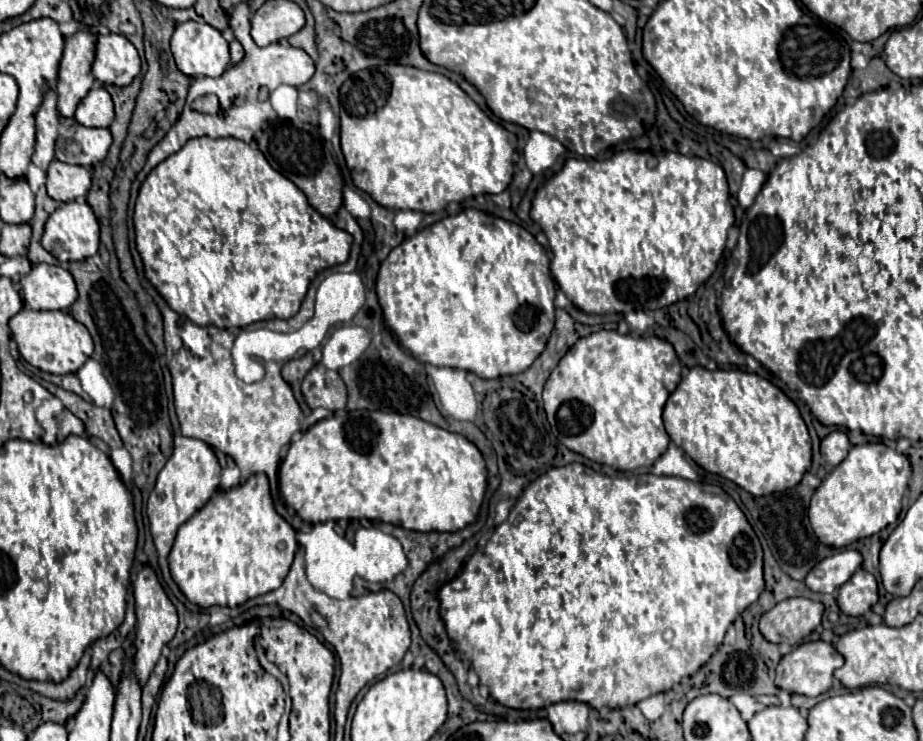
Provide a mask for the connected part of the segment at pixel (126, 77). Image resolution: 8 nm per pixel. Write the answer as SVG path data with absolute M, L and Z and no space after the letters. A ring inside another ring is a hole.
M122 34L96 36L92 74L102 84L128 86L140 74L140 56L134 44Z

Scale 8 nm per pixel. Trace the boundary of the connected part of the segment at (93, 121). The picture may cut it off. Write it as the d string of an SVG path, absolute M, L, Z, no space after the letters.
M94 86L78 104L76 116L80 124L92 128L108 128L114 120L114 104L104 86Z

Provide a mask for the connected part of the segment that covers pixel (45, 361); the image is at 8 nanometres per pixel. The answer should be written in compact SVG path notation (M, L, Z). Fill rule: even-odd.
M22 308L8 322L10 334L18 344L18 350L26 362L50 372L50 374L72 374L92 356L92 336L84 324L76 322L68 312L60 310L30 310Z

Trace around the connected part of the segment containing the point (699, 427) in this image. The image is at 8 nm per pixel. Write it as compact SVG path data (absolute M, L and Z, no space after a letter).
M694 366L670 394L664 408L664 426L676 446L680 446L700 468L720 474L752 496L768 496L794 488L810 468L812 446L808 428L796 404L772 382L758 374L740 370L706 370Z

